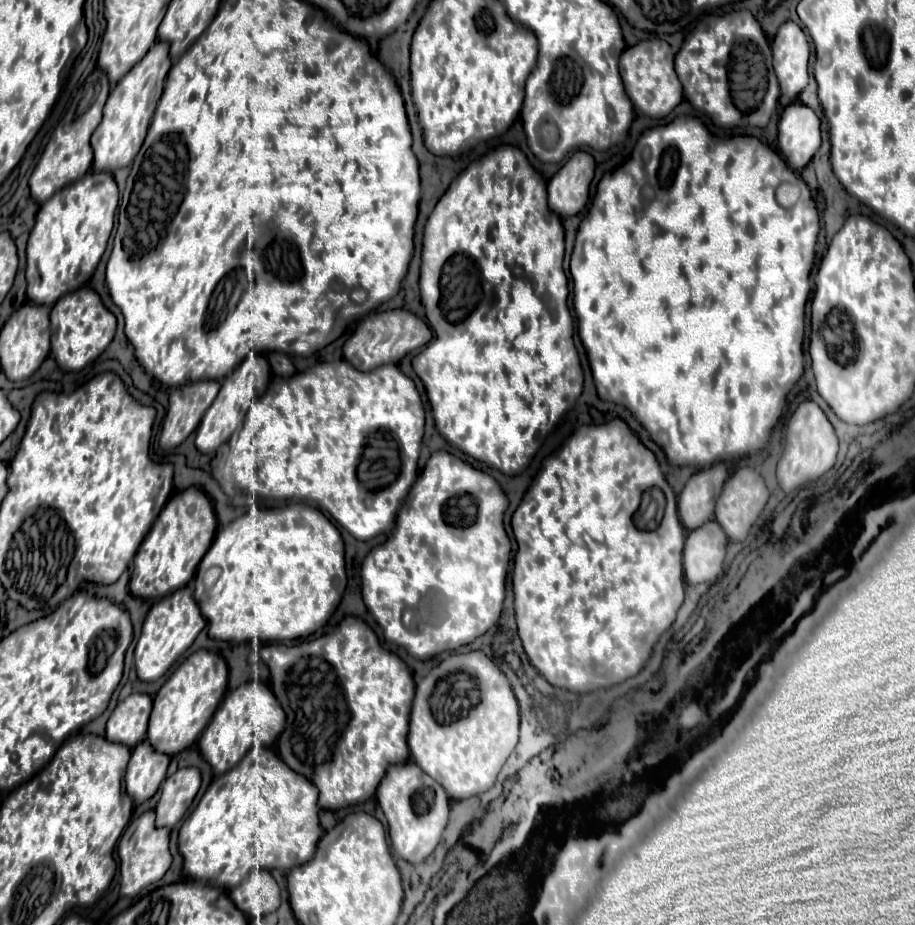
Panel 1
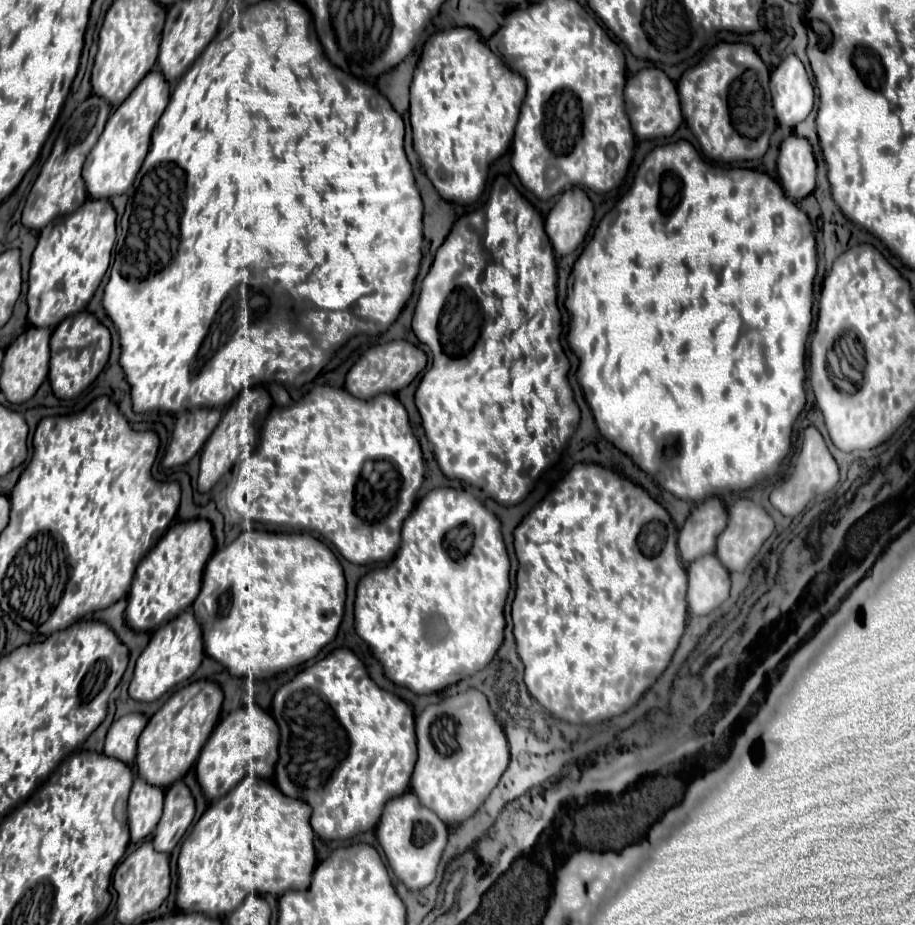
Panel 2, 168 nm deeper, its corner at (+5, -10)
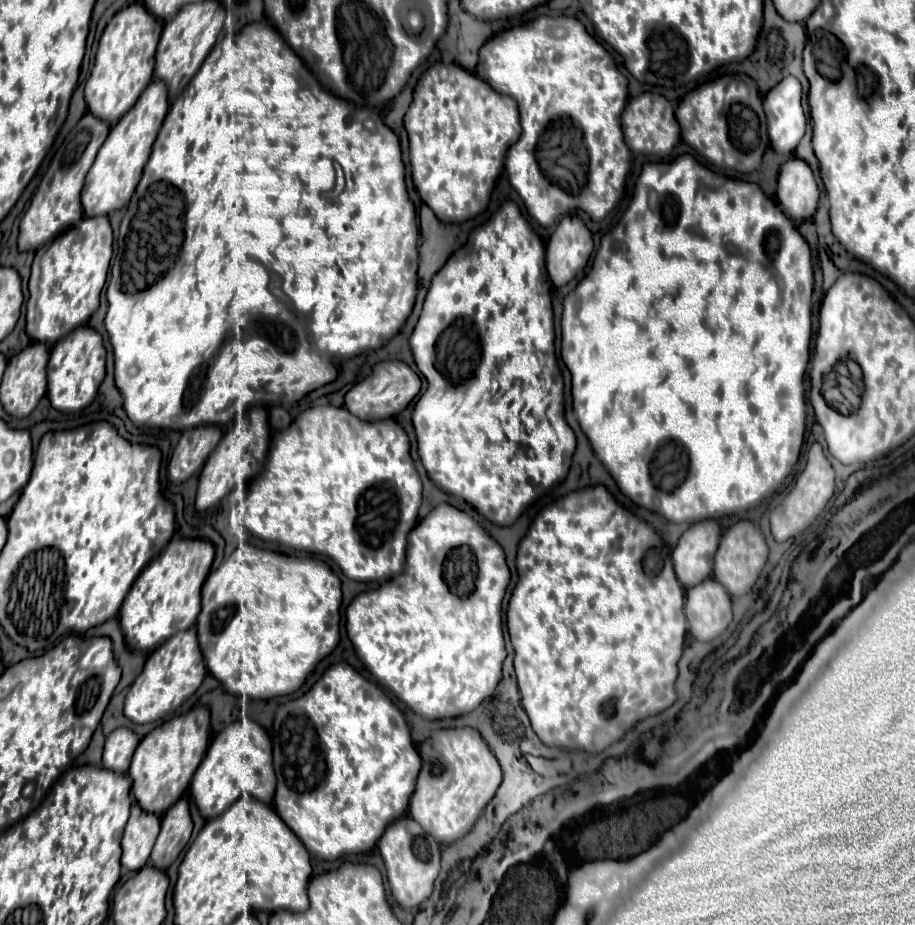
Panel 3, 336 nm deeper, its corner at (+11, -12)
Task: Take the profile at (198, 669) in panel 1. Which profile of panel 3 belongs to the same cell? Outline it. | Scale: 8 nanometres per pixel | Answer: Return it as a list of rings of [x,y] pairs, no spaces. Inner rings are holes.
[[[195,706],[189,712],[163,722],[139,742],[129,766],[129,776],[133,780],[131,792],[143,810],[161,816],[183,796],[209,746],[209,736],[209,708]]]

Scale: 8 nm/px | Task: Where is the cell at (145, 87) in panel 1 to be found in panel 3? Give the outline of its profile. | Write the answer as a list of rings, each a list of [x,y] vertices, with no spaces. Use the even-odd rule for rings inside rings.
[[[153,80],[143,90],[139,100],[135,102],[135,106],[127,114],[123,114],[123,118],[117,124],[111,126],[109,136],[103,142],[103,146],[99,148],[95,162],[87,174],[83,192],[81,192],[85,216],[105,216],[113,210],[123,208],[129,202],[129,198],[133,196],[135,186],[141,178],[143,166],[149,158],[149,152],[151,152],[155,136],[161,128],[161,122],[167,114],[167,108],[169,108],[167,88],[165,88],[165,84],[161,84],[161,80]]]

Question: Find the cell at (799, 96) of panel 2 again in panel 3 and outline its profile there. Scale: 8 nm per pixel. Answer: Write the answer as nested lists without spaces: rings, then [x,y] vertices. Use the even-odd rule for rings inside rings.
[[[785,76],[781,84],[771,88],[763,98],[771,146],[777,152],[791,156],[805,134],[807,118],[801,106],[801,82],[795,76]]]

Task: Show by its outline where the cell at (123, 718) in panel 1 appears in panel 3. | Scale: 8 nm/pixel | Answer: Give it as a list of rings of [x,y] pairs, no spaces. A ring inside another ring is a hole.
[[[129,728],[113,730],[105,740],[103,766],[113,772],[125,774],[129,770],[129,762],[137,744],[139,744],[139,736],[133,730]]]

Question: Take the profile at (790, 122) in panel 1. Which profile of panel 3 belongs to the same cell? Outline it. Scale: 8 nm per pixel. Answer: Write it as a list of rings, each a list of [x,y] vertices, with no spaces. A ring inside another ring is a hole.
[[[801,158],[787,160],[781,166],[775,194],[779,206],[791,220],[801,222],[805,218],[811,218],[817,210],[819,188],[809,164]]]

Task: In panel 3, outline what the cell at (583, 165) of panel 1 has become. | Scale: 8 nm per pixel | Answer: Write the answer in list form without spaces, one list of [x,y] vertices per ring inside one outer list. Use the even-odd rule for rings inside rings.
[[[565,216],[565,220],[555,226],[545,246],[545,260],[551,282],[559,288],[581,274],[591,252],[593,238],[585,222],[579,216]]]

